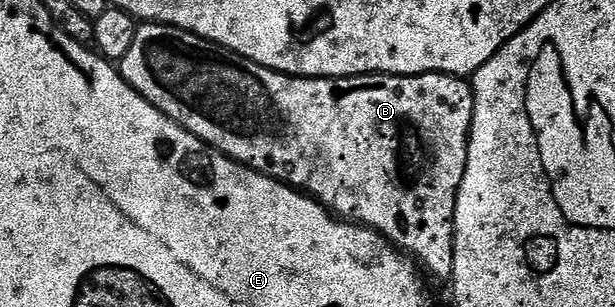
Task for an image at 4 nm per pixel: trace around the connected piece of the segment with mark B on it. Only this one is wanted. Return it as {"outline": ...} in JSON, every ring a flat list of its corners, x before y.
{"outline":[[144,22,136,25,133,44,129,52,117,64,119,75,126,80,142,98,149,100,165,116,169,116,181,128,193,132,200,140,207,143,217,152,243,166,249,166,258,174,276,178,294,190,310,194,316,202,331,211,336,218,345,222,354,222,375,230,382,238,387,239,397,250,410,256,428,275,435,278,450,279,455,263,455,209,457,192,465,176,467,163,467,145,473,124,475,97,467,78,456,78,453,74,358,74,352,78,296,78,294,74,279,74,276,70,265,68,251,62,240,54,198,38,188,30,179,30,175,26,164,26,162,22]]}

